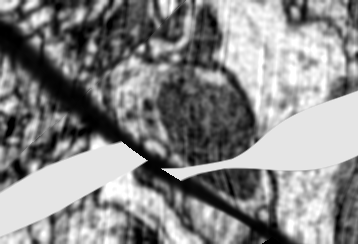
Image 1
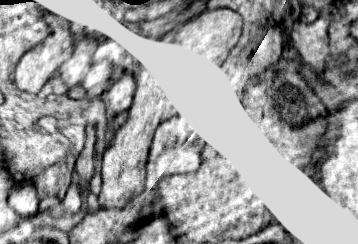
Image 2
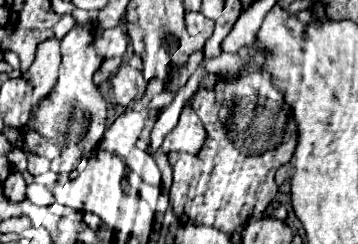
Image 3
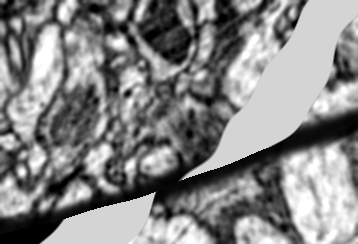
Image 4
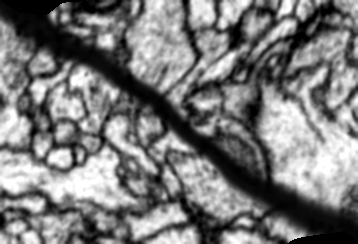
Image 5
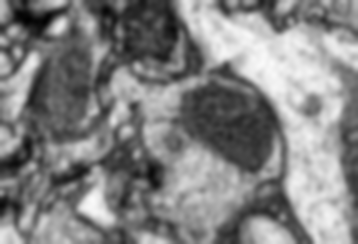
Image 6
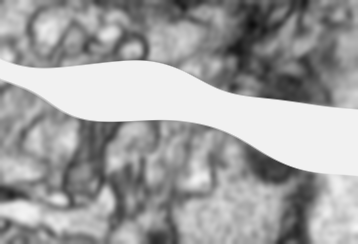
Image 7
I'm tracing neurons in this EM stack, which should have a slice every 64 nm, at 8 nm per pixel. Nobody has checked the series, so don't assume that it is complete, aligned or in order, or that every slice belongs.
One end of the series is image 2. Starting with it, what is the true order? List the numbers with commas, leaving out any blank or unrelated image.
2, 7, 5, 3, 4, 1, 6

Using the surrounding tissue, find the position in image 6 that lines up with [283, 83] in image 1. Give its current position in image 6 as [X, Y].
[307, 91]

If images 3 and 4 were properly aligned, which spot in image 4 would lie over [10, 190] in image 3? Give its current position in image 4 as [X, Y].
[9, 190]

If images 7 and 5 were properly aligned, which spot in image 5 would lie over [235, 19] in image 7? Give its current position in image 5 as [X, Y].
[233, 51]

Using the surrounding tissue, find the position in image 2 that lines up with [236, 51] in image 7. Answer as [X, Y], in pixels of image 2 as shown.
[281, 29]

